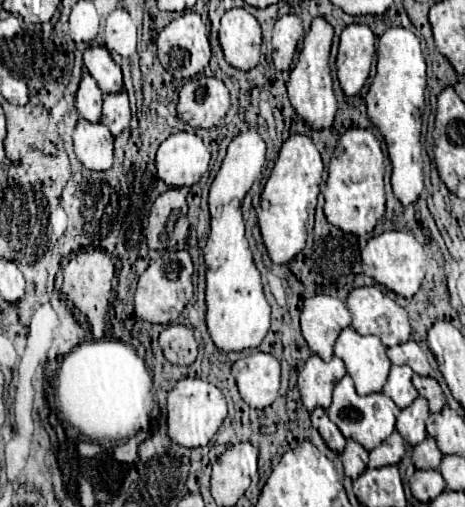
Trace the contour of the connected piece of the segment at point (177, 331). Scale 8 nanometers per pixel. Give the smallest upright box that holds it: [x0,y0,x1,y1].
[159,325,197,365]

